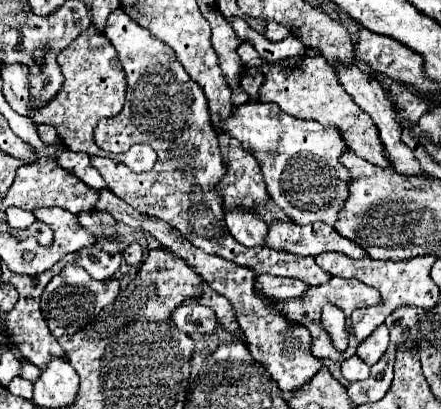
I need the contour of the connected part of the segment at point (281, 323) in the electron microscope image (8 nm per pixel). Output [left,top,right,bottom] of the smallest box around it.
[96,189,322,391]

